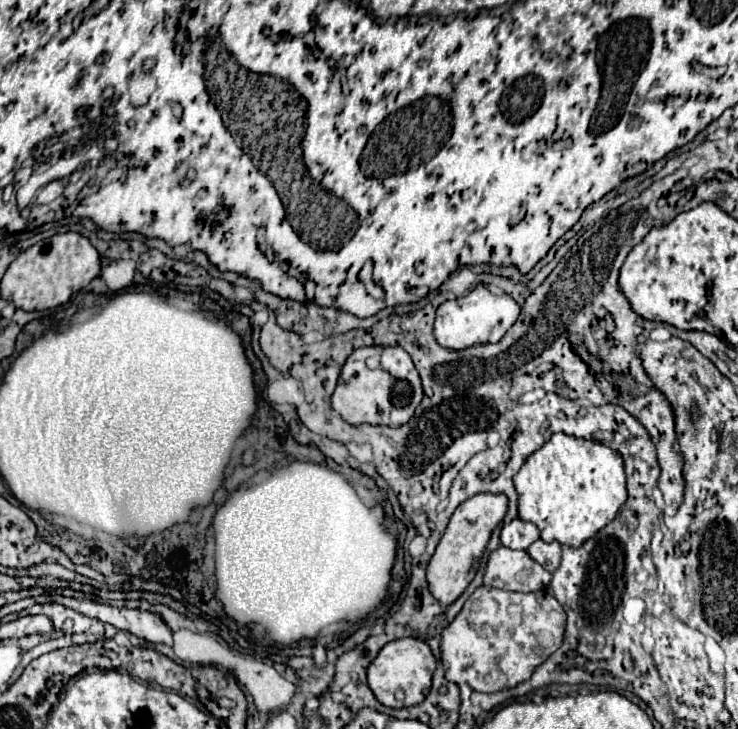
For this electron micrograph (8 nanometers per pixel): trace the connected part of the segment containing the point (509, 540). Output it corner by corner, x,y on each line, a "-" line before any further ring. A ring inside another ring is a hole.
514,518
510,524
504,524
500,532
502,546
512,550
528,550
530,544
534,544
538,538
540,530
532,522
524,522
520,518

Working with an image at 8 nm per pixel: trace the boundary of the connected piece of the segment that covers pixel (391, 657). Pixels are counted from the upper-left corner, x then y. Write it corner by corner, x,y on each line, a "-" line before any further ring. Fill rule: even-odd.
398,638
388,642
378,656
372,660
372,664
368,666
368,684
374,692
374,696
390,708
404,708
404,706
416,706
420,704
432,684
432,674
436,670
436,660
432,656
430,646
424,640
418,638
-
402,688
404,690
404,700
396,700
396,690

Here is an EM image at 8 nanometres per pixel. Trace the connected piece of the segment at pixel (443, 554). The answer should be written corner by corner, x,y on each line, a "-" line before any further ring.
476,494
472,498
468,498
466,502
462,502
458,506
458,510
452,514
450,524
444,532
444,536
440,538
434,556
428,562
428,586
430,592
434,594
434,598
438,602
452,604
464,590
466,586
472,582
472,578
476,576
476,570
480,566
480,558
482,552
490,540
492,530
502,522
502,518
506,516
508,510
508,496
506,494

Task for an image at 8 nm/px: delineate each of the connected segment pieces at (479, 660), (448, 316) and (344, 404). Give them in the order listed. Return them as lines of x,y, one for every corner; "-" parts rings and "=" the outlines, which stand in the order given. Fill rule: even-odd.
480,586
466,600
460,614
442,630
442,668
446,680
454,684
468,684
476,692
500,692
504,688
514,688
516,684
528,680
532,672
562,646
566,628
566,612
558,600
548,590
538,592
506,592
498,588
=
478,286
470,294
456,300
446,300
438,308
434,336
436,342
448,350
464,350
476,344
496,344
506,334
506,330
518,320
518,314
520,306
510,296
494,296
488,292
488,288
=
358,348
344,364
338,378
338,386
332,394
332,408
352,426
372,424
372,426
404,426
418,404
422,402
420,376
412,364
406,350
394,348

